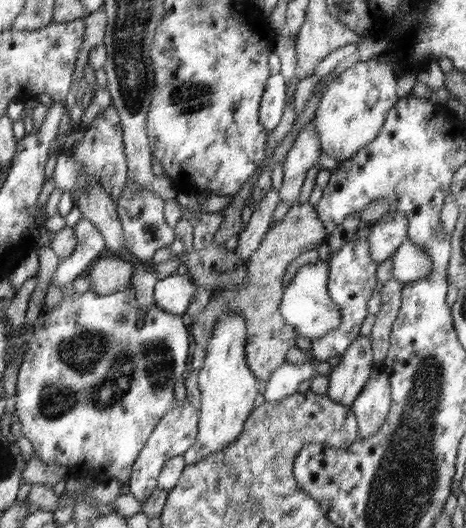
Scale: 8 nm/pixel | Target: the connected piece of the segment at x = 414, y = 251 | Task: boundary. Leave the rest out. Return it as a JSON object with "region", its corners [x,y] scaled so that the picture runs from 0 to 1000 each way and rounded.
{"region":[[[876,451],[863,456],[839,489],[841,525],[863,538],[910,530],[927,506],[918,481]]]}

